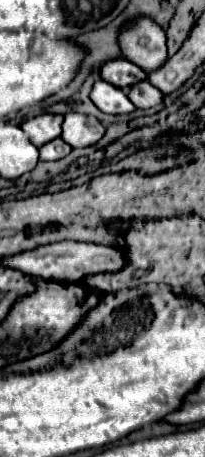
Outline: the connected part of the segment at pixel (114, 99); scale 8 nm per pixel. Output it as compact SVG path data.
M95 81L89 97L97 109L101 109L103 113L109 113L109 115L123 115L123 113L135 111L135 105L129 101L125 91L113 87L111 83L105 83L105 81Z

